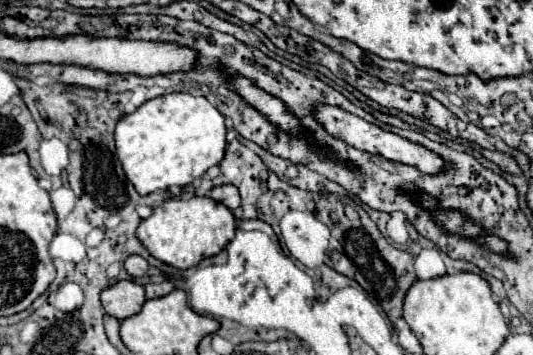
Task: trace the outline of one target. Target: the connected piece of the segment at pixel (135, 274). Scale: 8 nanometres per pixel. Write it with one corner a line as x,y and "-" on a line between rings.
131,255
131,257
127,257
127,261
125,261
125,271
127,271
133,279
143,277
143,275
147,273
147,269
149,269
147,261
145,261
143,257
139,257
139,255

